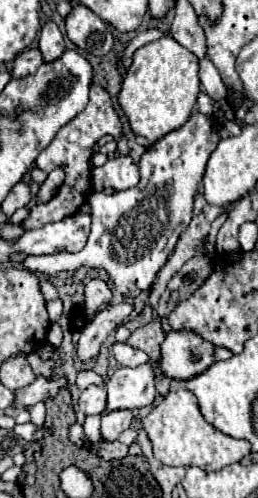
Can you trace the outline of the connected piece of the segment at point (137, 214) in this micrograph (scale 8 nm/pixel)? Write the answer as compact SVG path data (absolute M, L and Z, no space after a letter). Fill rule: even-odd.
M193 111L185 125L157 139L141 155L141 181L133 189L113 195L95 191L89 197L93 223L89 239L79 253L61 251L53 255L35 255L25 259L23 267L45 275L57 275L79 267L105 269L115 289L125 297L137 297L141 291L149 291L159 269L175 249L181 231L185 231L191 221L193 199L199 191L207 159L219 139L217 121L209 115Z

